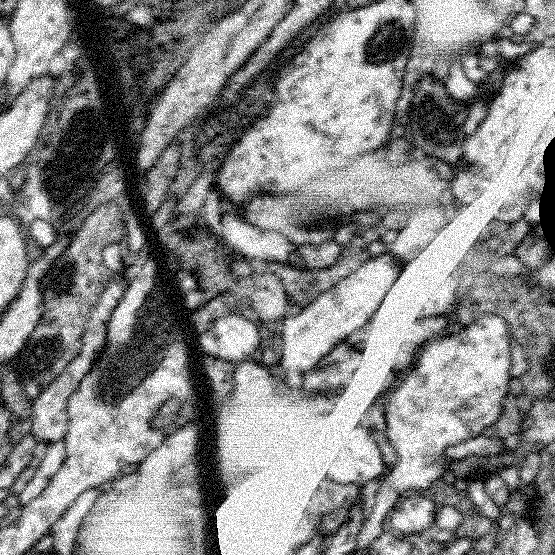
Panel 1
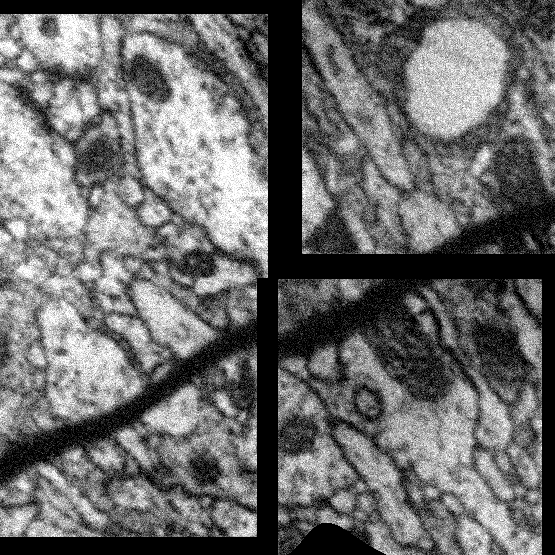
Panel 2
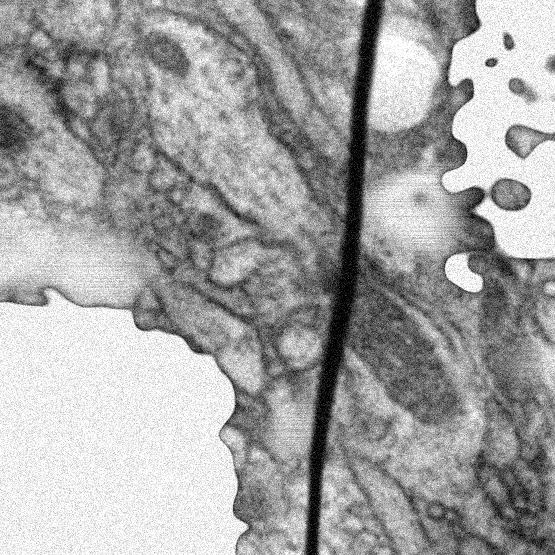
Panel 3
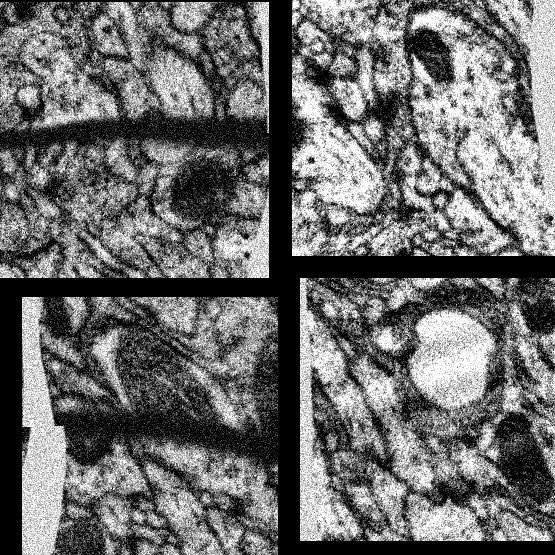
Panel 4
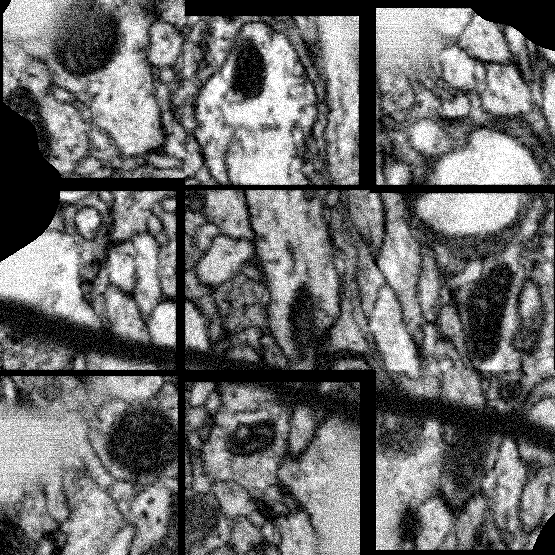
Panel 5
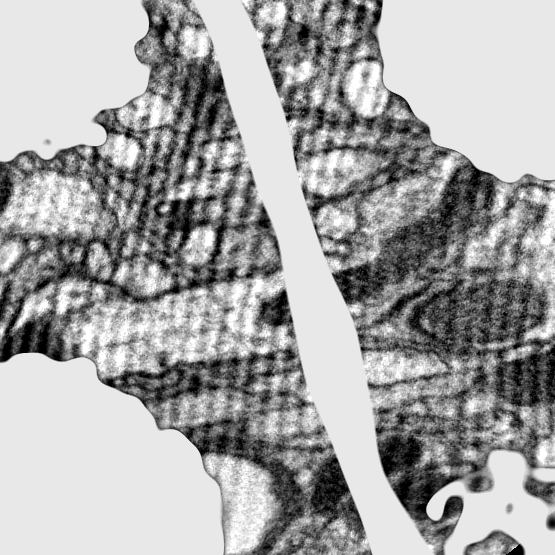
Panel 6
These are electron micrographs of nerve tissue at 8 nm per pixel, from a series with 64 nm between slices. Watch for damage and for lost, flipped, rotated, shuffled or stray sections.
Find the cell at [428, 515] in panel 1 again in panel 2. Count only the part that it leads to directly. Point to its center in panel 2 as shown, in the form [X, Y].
[102, 454]

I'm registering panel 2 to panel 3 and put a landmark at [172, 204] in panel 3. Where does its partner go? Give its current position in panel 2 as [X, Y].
[158, 238]

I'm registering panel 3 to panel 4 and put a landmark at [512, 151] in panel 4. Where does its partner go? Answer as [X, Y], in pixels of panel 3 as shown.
[256, 150]

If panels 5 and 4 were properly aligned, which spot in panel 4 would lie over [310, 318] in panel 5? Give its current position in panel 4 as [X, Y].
[71, 324]

